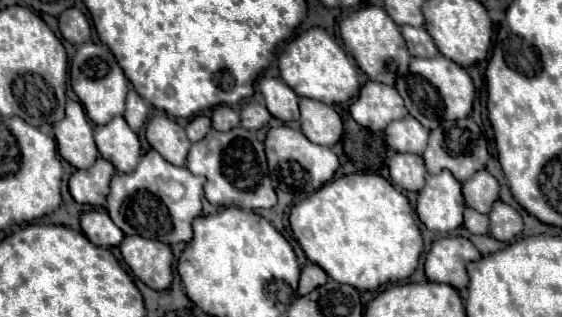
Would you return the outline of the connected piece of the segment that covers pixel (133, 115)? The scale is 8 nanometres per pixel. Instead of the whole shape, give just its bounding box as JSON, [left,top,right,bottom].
[124,88,148,130]

